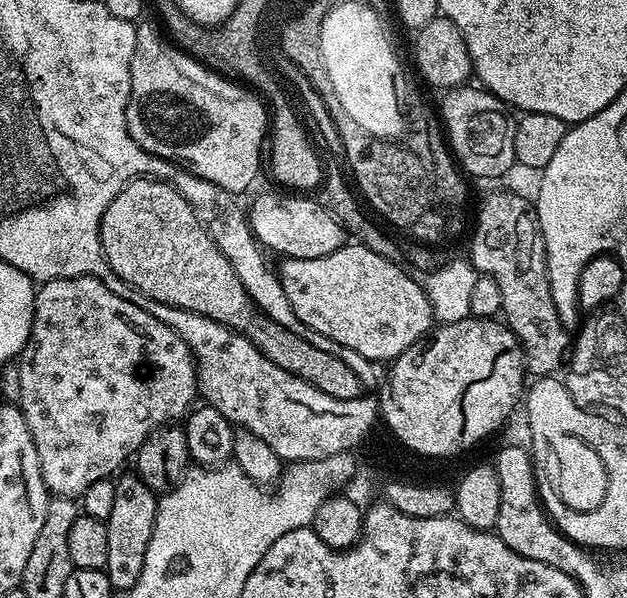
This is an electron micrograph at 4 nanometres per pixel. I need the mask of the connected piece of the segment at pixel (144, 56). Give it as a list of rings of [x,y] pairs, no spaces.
[[[141,21],[136,24],[135,53],[131,57],[131,97],[127,101],[127,113],[125,114],[127,117],[127,129],[131,133],[131,137],[147,153],[151,153],[160,159],[165,159],[169,163],[176,163],[178,167],[183,168],[184,171],[191,172],[195,177],[203,177],[203,181],[211,181],[211,185],[219,185],[223,189],[234,193],[247,190],[256,181],[257,174],[261,171],[261,165],[263,169],[263,152],[267,147],[266,104],[248,86],[232,79],[226,79],[218,71],[213,71],[189,54],[188,51],[182,51],[176,43],[166,38],[160,30],[157,32],[151,24],[145,22]]]

